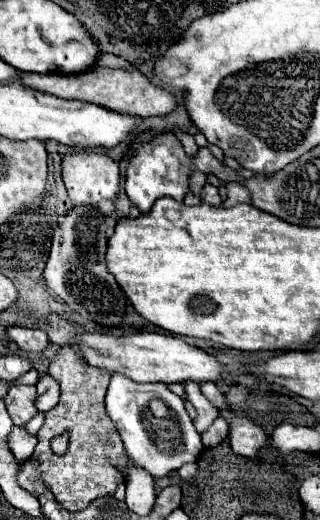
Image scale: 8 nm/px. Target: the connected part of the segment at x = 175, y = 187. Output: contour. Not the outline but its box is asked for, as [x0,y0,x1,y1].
[126,133,244,213]

